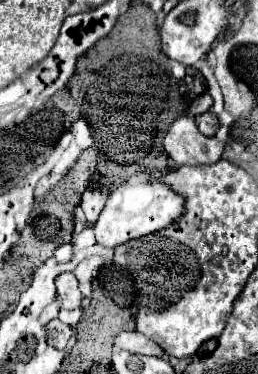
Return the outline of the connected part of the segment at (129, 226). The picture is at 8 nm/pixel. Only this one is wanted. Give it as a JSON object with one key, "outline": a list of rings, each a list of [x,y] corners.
{"outline":[[[138,173],[128,177],[124,183],[120,183],[108,197],[96,225],[96,241],[104,247],[116,247],[130,239],[144,237],[148,233],[156,233],[160,229],[166,229],[172,225],[172,221],[178,221],[184,215],[184,195],[174,193],[168,185],[162,185],[160,179],[152,179],[146,173]]]}

